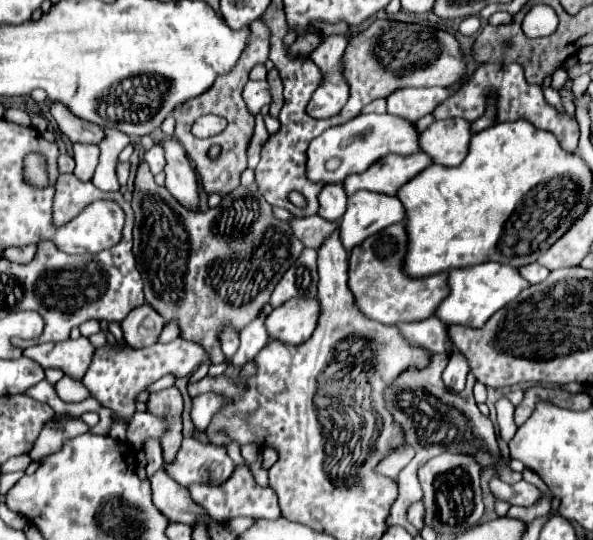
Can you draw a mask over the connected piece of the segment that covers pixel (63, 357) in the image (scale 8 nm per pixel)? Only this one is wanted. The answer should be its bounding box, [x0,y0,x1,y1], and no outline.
[24,337,94,379]

